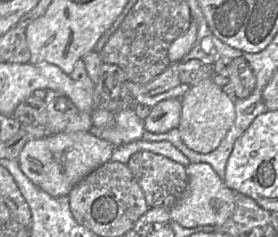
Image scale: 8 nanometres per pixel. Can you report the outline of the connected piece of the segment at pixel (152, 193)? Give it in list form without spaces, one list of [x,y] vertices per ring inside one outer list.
[[[139,151],[130,157],[127,166],[143,190],[149,208],[171,209],[187,191],[186,167],[163,155]]]

